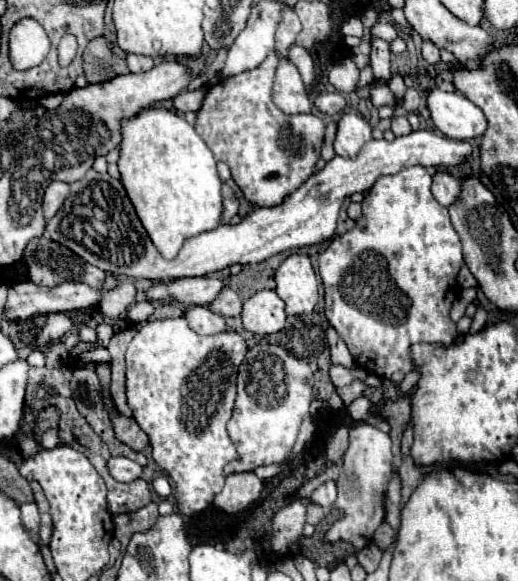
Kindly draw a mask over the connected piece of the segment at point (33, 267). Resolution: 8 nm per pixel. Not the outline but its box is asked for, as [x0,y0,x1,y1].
[22,236,106,288]

